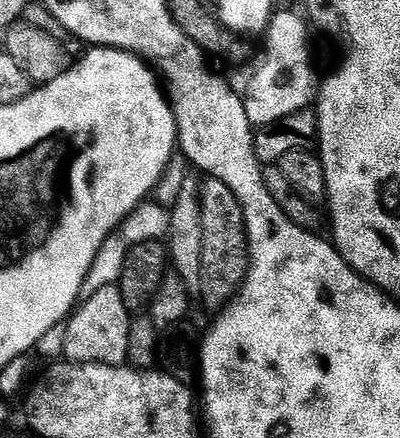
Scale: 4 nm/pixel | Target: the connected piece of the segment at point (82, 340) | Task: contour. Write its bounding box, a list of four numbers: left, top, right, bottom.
[63,284,131,364]

